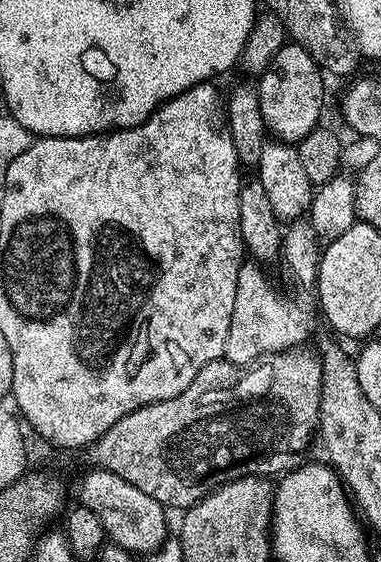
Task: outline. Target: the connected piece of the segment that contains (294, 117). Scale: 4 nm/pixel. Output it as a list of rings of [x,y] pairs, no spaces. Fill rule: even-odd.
[[[287,44],[276,52],[272,64],[257,79],[260,96],[260,116],[264,116],[267,135],[291,144],[308,136],[323,121],[322,109],[326,106],[324,71],[303,46]]]

